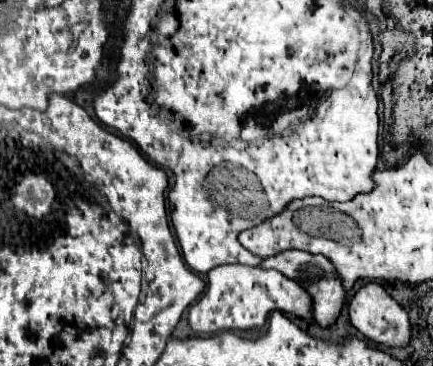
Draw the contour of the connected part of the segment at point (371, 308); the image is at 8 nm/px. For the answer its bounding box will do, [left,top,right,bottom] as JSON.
[348,282,410,346]

